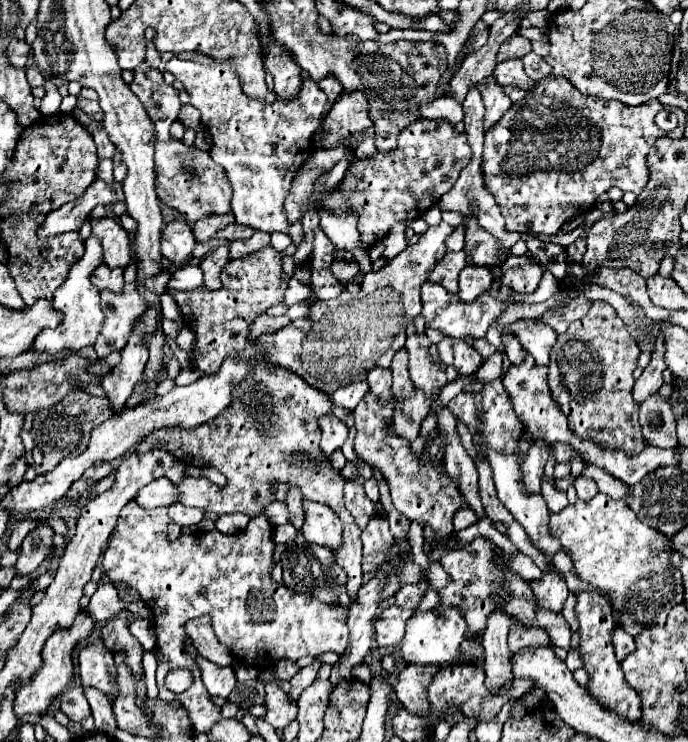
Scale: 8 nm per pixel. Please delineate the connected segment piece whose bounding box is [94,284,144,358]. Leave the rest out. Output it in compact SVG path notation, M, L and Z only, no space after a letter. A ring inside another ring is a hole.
M124 284L120 294L102 290L102 310L106 322L94 344L98 358L106 358L112 350L122 350L132 334L132 320L144 312L144 302L136 292L136 284Z

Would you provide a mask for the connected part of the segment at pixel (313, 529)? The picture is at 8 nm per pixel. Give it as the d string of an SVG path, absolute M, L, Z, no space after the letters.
M304 502L306 520L302 526L302 534L306 542L326 546L330 550L338 550L342 544L342 524L336 512L332 512L328 506L318 502Z

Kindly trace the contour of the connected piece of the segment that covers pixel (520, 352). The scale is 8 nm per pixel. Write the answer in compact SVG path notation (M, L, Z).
M506 334L506 336L502 336L502 342L506 346L508 360L512 364L520 364L524 360L524 356L526 356L526 348L520 344L520 340L516 336L512 336L512 334Z

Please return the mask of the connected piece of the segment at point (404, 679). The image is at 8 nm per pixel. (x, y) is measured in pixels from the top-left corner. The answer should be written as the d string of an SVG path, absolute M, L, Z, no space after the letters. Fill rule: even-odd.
M408 664L400 672L396 684L396 696L404 704L404 708L408 708L410 712L428 712L424 688L428 688L428 680L432 680L434 674L436 674L436 666L424 668L412 664Z

